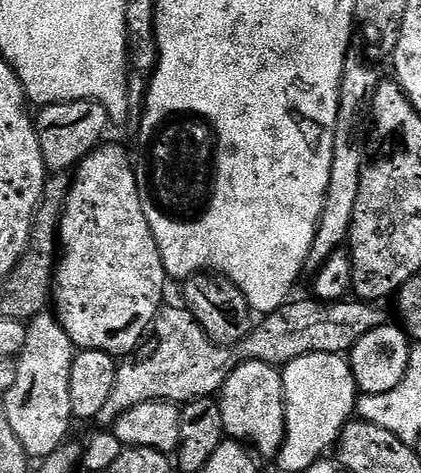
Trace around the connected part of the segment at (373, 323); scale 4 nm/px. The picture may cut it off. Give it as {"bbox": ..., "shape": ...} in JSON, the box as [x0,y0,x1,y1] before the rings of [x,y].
{"bbox":[96,300,388,427],"shape":[[[287,300],[280,308],[276,308],[270,314],[261,319],[262,322],[251,328],[239,342],[229,346],[219,344],[214,339],[206,335],[201,324],[194,318],[194,313],[187,310],[185,305],[170,306],[163,305],[158,315],[154,317],[152,327],[152,338],[154,334],[154,351],[147,358],[142,358],[139,362],[126,360],[119,365],[116,384],[112,388],[112,393],[108,396],[108,404],[100,408],[96,422],[99,427],[113,427],[114,421],[126,412],[128,408],[136,408],[136,404],[145,402],[173,402],[175,404],[185,404],[194,398],[209,398],[217,395],[222,389],[222,385],[228,380],[228,376],[234,371],[235,366],[242,362],[263,362],[269,366],[279,368],[286,366],[292,360],[300,356],[309,354],[341,354],[349,355],[358,341],[368,332],[376,328],[387,325],[388,318],[381,310],[381,305],[373,302],[363,302],[361,300],[335,300],[324,302],[321,300],[309,300],[310,302],[294,302]]]}

